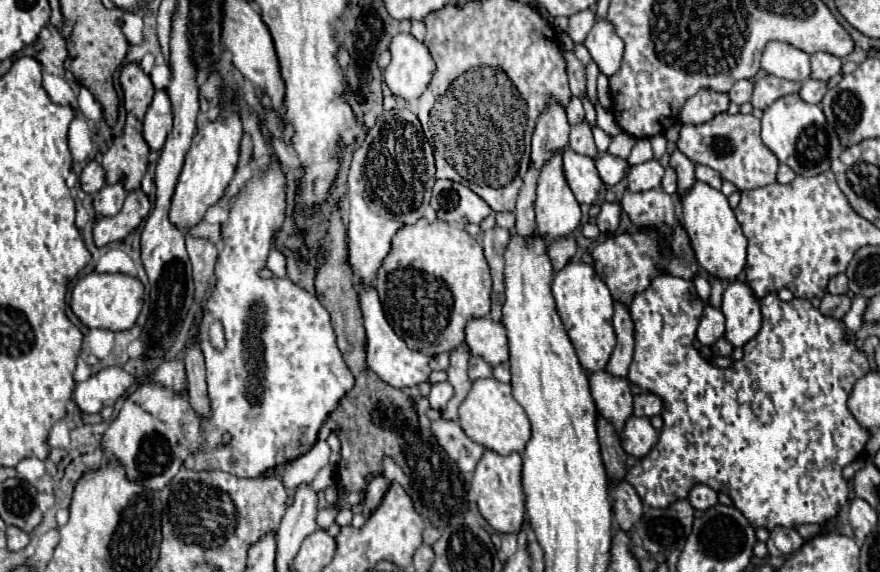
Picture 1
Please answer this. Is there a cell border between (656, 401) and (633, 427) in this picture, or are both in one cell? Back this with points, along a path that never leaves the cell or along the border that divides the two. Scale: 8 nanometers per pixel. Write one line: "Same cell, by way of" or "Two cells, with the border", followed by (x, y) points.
Two cells, with the border (633, 415), (639, 417), (647, 416), (651, 419)

